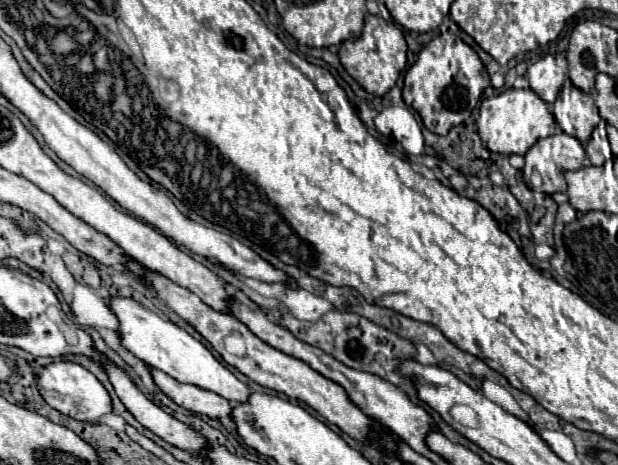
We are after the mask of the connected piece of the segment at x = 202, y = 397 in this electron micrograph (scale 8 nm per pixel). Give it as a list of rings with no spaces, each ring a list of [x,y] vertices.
[[[151,368],[151,376],[153,376],[155,386],[181,408],[187,408],[195,414],[205,414],[209,418],[223,418],[223,416],[231,414],[233,404],[215,392],[203,390],[199,386],[183,384],[179,380],[171,378],[169,374],[163,374],[161,370],[155,370],[155,368]]]

